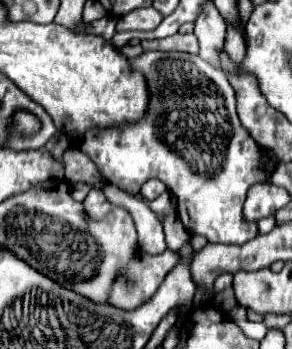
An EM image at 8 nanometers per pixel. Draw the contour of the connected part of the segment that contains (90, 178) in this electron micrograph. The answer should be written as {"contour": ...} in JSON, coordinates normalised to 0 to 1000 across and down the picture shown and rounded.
{"contour":[[[233,424],[219,436],[219,487],[226,487],[226,516],[240,527],[260,521],[288,521],[308,527],[315,539],[356,539],[370,521],[329,493],[329,476],[315,476],[315,458],[301,458],[301,447],[288,447],[267,424]]]}

